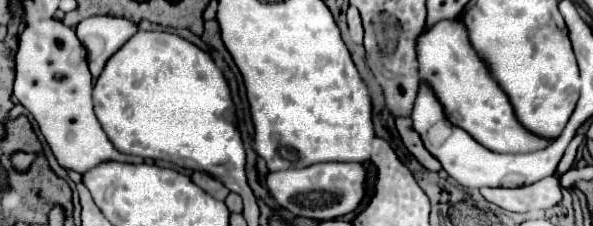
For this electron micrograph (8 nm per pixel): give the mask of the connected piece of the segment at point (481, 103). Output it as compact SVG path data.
M462 19L438 21L428 31L422 31L420 39L416 39L416 61L420 83L432 87L448 121L470 133L486 149L496 153L528 153L552 143L532 135L516 121L506 93L472 47Z

